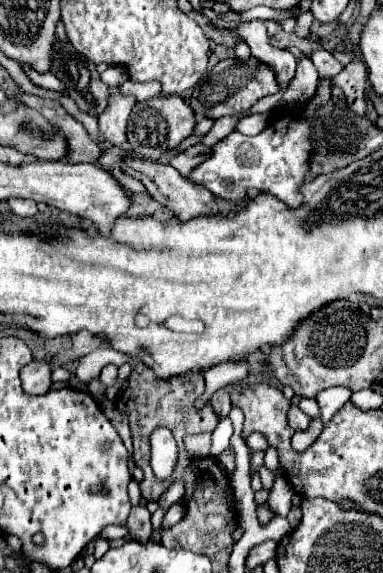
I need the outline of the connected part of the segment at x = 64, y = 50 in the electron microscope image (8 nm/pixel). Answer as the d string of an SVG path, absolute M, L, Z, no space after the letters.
M56 41L54 71L64 81L68 95L76 101L80 111L98 117L110 103L110 87L102 83L96 65L84 55L78 55L70 43Z

